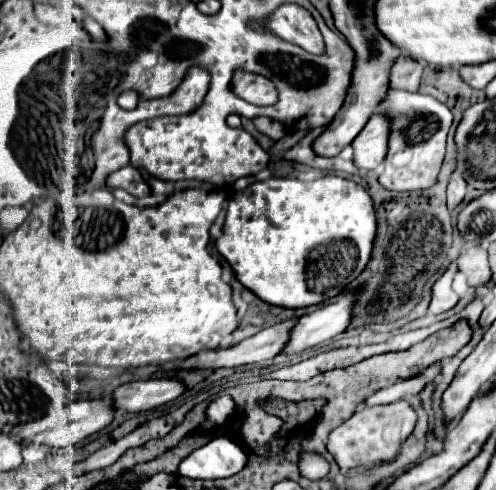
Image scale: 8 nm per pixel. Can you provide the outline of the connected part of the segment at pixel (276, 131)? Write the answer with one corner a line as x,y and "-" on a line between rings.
259,116
259,118
253,118
251,122
255,124
255,128
257,128
261,134
265,134
265,136
269,136
269,138
273,138
273,140
279,140
279,138
285,136
285,126
283,126
281,122
277,122
277,120
273,120
273,118

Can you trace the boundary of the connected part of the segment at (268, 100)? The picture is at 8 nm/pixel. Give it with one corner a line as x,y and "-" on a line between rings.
237,69
232,77
233,92
257,106
269,106
277,100
277,90
269,78

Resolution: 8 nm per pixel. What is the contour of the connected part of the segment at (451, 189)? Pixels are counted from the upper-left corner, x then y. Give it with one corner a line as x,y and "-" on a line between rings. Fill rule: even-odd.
453,170
453,174
449,176
449,186
447,186
447,206
457,208
457,204
465,196
465,192
467,192
467,182
463,178
463,172

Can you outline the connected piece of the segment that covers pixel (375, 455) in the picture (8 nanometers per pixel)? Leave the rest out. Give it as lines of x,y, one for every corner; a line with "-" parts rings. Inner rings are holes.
401,400
387,406
375,406
375,408
359,408
349,420
345,420
339,428
335,428
329,434
327,452
335,458
337,466
347,472
355,466
369,466
373,462
385,462
397,456
403,442
411,436
417,424
417,412
415,408

